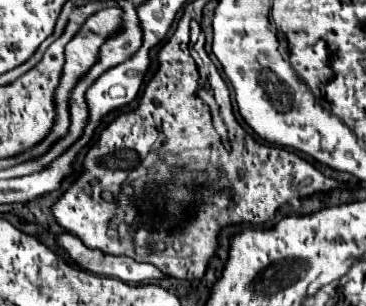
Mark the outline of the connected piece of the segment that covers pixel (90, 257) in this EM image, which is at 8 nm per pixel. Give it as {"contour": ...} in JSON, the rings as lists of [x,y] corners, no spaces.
{"contour":[[[73,234],[57,236],[57,244],[63,246],[79,266],[83,266],[85,270],[99,274],[99,276],[111,276],[111,278],[119,278],[119,280],[131,282],[131,284],[149,282],[153,278],[163,278],[163,274],[153,264],[137,262],[129,256],[113,256],[113,254],[105,254],[101,250],[87,248]]]}

